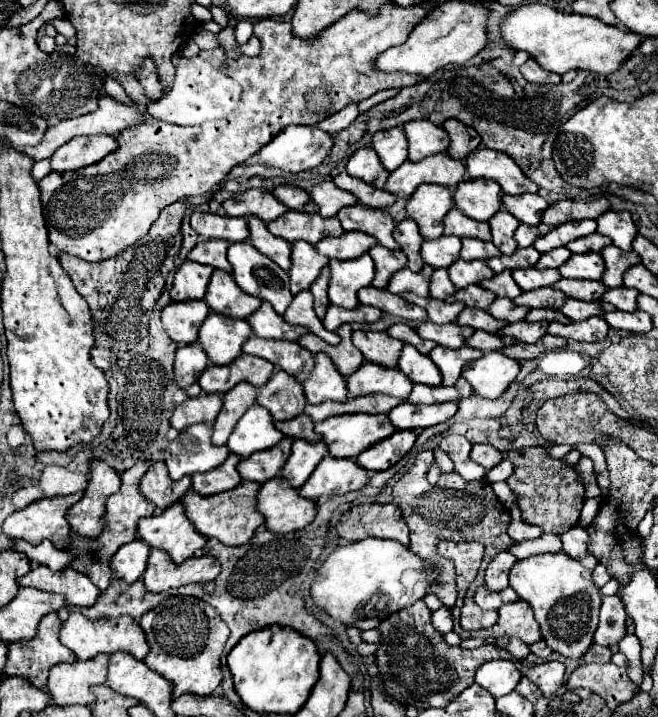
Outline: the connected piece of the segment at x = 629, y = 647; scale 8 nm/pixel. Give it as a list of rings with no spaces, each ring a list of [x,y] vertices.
[[[625,635],[617,643],[617,647],[631,661],[629,675],[631,675],[631,681],[635,681],[635,685],[639,685],[641,683],[641,645],[639,645],[639,639],[635,635]]]

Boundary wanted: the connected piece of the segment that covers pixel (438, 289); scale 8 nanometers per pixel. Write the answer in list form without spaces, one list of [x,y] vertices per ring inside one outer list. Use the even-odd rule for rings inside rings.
[[[437,269],[437,271],[433,271],[429,295],[435,297],[435,299],[447,299],[447,297],[453,295],[453,291],[455,291],[455,285],[451,283],[451,279],[449,279],[449,275],[447,275],[447,269]]]

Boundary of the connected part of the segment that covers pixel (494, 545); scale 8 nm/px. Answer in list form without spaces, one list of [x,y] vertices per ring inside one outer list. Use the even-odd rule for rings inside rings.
[[[421,451],[413,463],[413,467],[393,485],[393,501],[401,509],[405,523],[409,525],[411,531],[411,543],[409,551],[421,557],[423,561],[429,561],[433,569],[437,569],[437,575],[441,581],[433,585],[431,593],[441,599],[441,603],[451,609],[455,601],[455,571],[449,561],[445,561],[441,555],[435,551],[435,543],[439,539],[449,539],[449,541],[479,541],[485,545],[485,557],[481,563],[481,571],[471,583],[467,595],[465,595],[465,605],[461,607],[461,629],[465,631],[479,631],[487,629],[498,620],[498,611],[483,611],[473,603],[473,593],[477,587],[483,585],[483,569],[487,563],[499,553],[505,551],[513,539],[507,535],[507,523],[509,523],[509,509],[497,501],[497,495],[491,489],[491,483],[487,481],[465,481],[459,473],[447,473],[441,475],[437,485],[431,485],[427,481],[427,469],[433,463],[433,451]]]

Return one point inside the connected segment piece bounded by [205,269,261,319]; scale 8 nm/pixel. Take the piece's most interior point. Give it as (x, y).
(223, 296)

